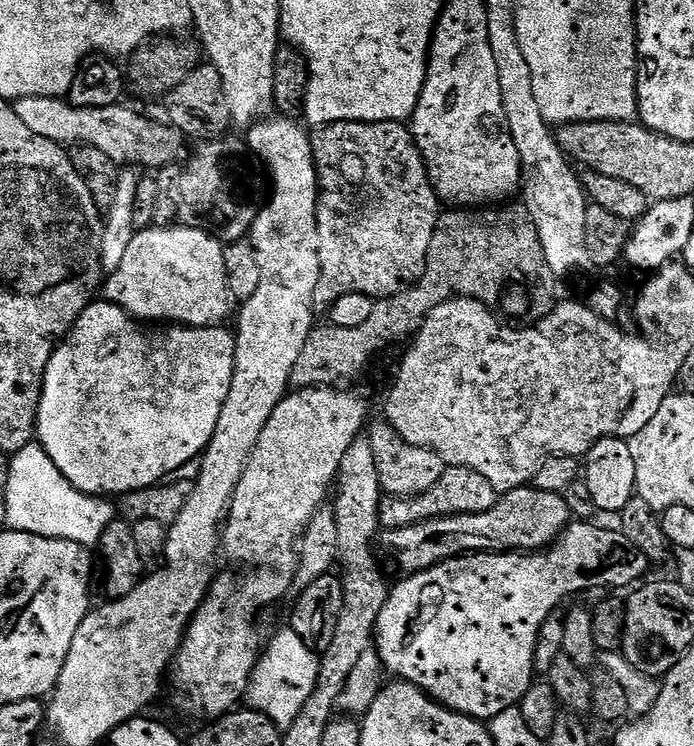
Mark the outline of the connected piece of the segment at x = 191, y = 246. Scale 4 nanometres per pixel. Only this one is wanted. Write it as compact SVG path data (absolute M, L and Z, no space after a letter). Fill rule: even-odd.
M149 226L133 235L121 264L111 269L109 276L112 277L109 280L107 277L103 281L103 299L110 304L116 304L123 312L140 322L167 322L172 326L190 328L215 328L223 325L228 311L234 307L234 301L228 295L228 283L226 282L225 245L213 233L203 228L156 227Z

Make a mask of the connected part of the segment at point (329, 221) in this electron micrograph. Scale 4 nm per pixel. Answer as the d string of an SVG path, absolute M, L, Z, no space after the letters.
M338 122L317 127L311 133L312 157L316 163L318 195L316 197L316 221L320 235L320 281L314 290L314 305L317 309L331 309L332 303L351 292L366 294L373 298L393 296L412 287L424 272L426 254L430 248L430 238L436 230L436 223L442 215L442 201L432 188L432 179L428 177L428 166L420 157L420 148L412 136L412 129L404 122Z

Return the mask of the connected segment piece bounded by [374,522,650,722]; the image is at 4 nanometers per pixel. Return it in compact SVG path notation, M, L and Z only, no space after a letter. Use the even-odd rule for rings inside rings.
M573 522L568 525L568 528L560 535L559 540L556 541L555 544L550 548L545 548L539 552L529 552L527 554L521 554L520 552L493 552L491 554L465 554L463 556L456 557L455 560L447 560L446 562L442 562L438 566L434 566L430 570L426 570L425 572L414 572L403 577L404 581L401 582L400 585L393 587L388 594L388 601L386 602L386 606L382 606L382 614L378 616L378 626L376 627L376 635L374 637L374 650L380 655L380 662L384 665L385 669L389 673L392 672L393 677L399 678L405 684L412 684L416 688L420 688L423 690L427 696L432 697L433 700L437 700L439 704L443 704L444 707L449 708L452 712L461 712L464 716L473 716L474 719L479 720L481 722L489 722L494 719L494 717L504 710L510 707L514 707L519 705L520 700L526 694L526 690L530 687L531 684L534 683L534 673L536 672L536 643L540 641L540 628L548 621L549 616L553 615L557 611L556 607L559 606L560 603L564 600L564 595L567 592L588 592L591 588L612 588L608 590L620 590L616 588L628 588L631 589L633 586L639 585L641 581L645 579L644 576L648 572L648 568L650 569L649 560L641 554L635 548L633 544L631 544L622 533L617 530L615 527L612 528L599 528L596 525L596 522Z

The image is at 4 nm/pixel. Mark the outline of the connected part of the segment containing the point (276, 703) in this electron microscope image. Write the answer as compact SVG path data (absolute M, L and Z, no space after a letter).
M284 626L269 644L267 641L256 662L256 669L248 679L247 707L266 714L266 718L270 718L270 722L274 722L277 728L288 728L294 718L298 718L298 710L306 706L306 698L310 698L316 688L319 673L320 661L317 653L311 652L306 642L302 642L302 638L298 638L298 634L294 634L290 626Z

